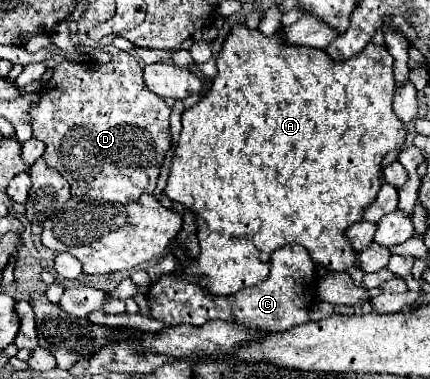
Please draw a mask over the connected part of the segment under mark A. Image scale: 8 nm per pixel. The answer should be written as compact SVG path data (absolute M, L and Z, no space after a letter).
M237 24L231 28L231 34L227 36L217 56L217 70L219 72L213 80L211 92L199 104L183 112L183 130L181 130L179 146L173 154L167 186L163 190L169 200L179 202L183 208L191 210L197 222L197 240L199 240L201 254L195 260L189 260L185 256L185 246L175 246L173 256L181 262L179 272L185 276L187 282L203 286L209 294L229 296L241 288L265 280L271 266L271 254L287 244L303 246L309 252L313 264L317 266L323 266L333 272L349 270L355 264L357 254L351 242L347 242L349 238L345 236L345 230L355 222L359 222L363 218L363 210L371 206L371 202L377 198L377 192L381 188L381 160L385 158L385 154L401 148L407 138L407 130L403 122L399 122L395 118L395 112L391 110L393 94L395 94L393 56L387 52L387 48L367 44L365 50L359 52L355 58L349 58L347 62L335 62L325 54L325 50L299 50L299 46L283 46L283 42L279 42L279 34L261 36L259 30L249 30L247 26Z

